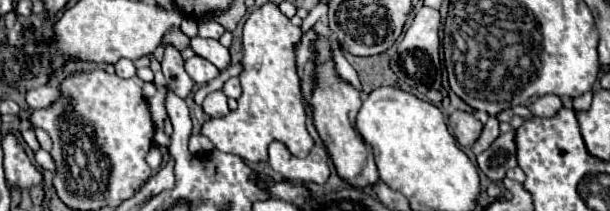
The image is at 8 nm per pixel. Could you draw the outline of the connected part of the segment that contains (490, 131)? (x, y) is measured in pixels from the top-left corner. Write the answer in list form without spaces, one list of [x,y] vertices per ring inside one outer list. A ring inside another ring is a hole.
[[[489,117],[489,121],[487,121],[485,127],[483,127],[481,137],[479,137],[479,139],[475,141],[475,145],[473,145],[473,153],[475,153],[475,155],[483,153],[497,137],[499,137],[499,121],[497,121],[497,117]]]

